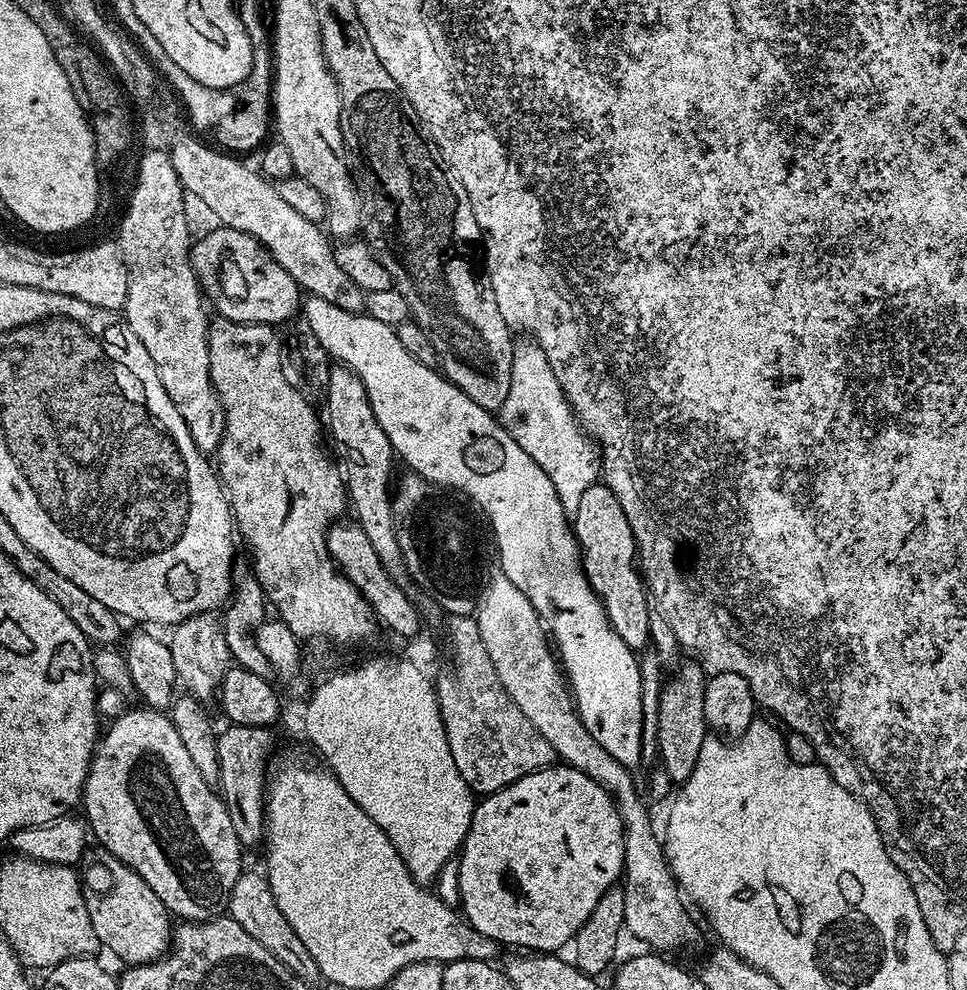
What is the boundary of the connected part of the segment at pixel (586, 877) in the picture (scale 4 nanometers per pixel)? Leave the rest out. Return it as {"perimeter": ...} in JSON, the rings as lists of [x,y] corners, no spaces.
{"perimeter":[[[567,766],[543,768],[534,774],[526,774],[518,778],[502,790],[487,793],[477,803],[475,810],[472,811],[470,830],[466,834],[464,845],[460,847],[458,857],[461,864],[459,907],[462,909],[464,919],[470,926],[474,926],[474,930],[478,930],[478,934],[495,940],[500,946],[513,944],[514,947],[520,948],[516,950],[531,950],[536,954],[556,954],[561,951],[560,947],[563,944],[564,947],[571,945],[582,922],[590,918],[590,910],[598,906],[602,894],[610,891],[621,879],[624,871],[624,823],[620,817],[620,811],[616,808],[614,797],[598,782],[594,782],[594,778],[582,774],[582,770]]]}

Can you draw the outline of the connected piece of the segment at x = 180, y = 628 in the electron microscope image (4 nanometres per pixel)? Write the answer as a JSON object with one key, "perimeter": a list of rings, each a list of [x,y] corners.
{"perimeter":[[[212,614],[191,616],[175,625],[171,632],[172,640],[167,641],[167,646],[170,654],[174,654],[174,670],[183,691],[201,702],[215,701],[225,672],[234,664],[221,621]]]}

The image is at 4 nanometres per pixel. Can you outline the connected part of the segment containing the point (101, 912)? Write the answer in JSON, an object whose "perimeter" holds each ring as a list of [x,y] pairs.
{"perimeter":[[[103,850],[97,851],[97,856],[92,852],[84,853],[78,875],[84,886],[90,926],[94,926],[100,948],[109,948],[124,966],[151,964],[160,959],[168,951],[174,931],[174,920],[168,907],[134,870],[130,870],[130,866]]]}

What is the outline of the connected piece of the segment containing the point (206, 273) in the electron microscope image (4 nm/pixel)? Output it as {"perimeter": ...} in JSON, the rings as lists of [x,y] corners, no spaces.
{"perimeter":[[[216,226],[190,248],[192,268],[200,279],[207,303],[216,307],[215,315],[236,324],[270,324],[280,326],[287,316],[301,311],[302,289],[294,278],[278,266],[263,244],[250,234]]]}

